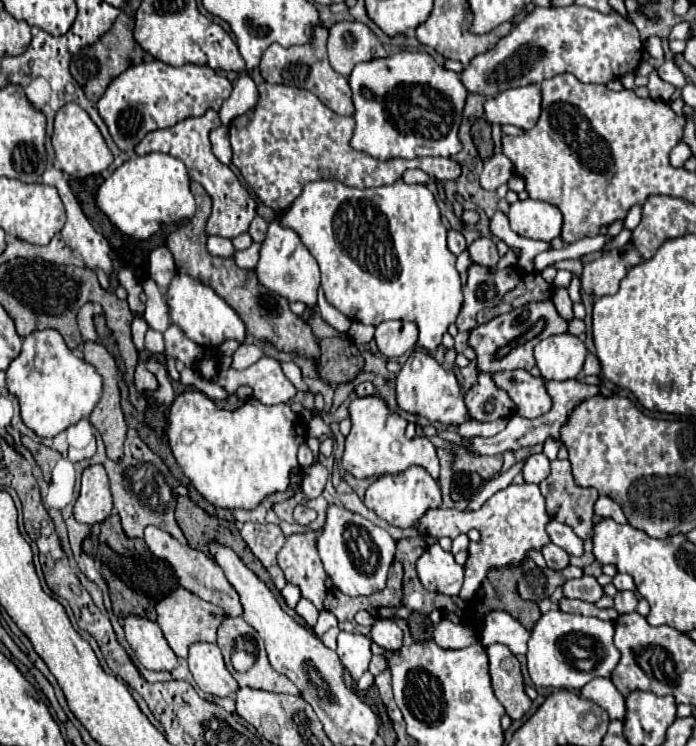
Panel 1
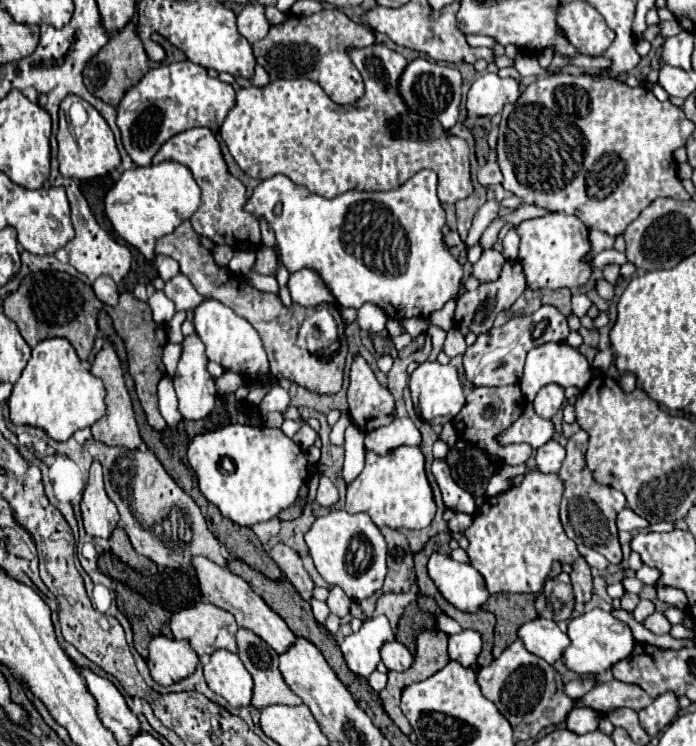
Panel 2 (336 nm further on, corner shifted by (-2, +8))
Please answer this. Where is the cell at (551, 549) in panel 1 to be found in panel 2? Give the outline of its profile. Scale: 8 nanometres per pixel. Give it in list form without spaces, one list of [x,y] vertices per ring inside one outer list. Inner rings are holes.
[[[578,557],[578,559],[572,563],[570,579],[572,579],[572,585],[574,585],[576,601],[578,601],[578,603],[590,601],[590,595],[592,595],[592,575],[590,575],[588,563],[586,563],[582,557]]]

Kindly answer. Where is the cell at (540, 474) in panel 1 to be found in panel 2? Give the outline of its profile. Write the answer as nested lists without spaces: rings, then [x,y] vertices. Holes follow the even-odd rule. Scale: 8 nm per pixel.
[[[550,439],[546,445],[536,449],[536,465],[542,473],[558,473],[564,455],[564,447],[558,441]]]

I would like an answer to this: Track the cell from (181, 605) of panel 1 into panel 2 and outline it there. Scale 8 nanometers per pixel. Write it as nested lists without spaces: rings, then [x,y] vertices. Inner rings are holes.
[[[196,601],[194,605],[190,605],[186,609],[180,609],[178,613],[172,615],[170,629],[172,629],[174,639],[184,639],[184,641],[190,643],[190,647],[198,653],[202,663],[206,663],[208,657],[212,655],[212,651],[216,651],[216,649],[236,651],[236,639],[234,639],[234,633],[238,629],[236,619],[232,617],[232,613],[220,609],[220,607],[212,605],[212,603]]]

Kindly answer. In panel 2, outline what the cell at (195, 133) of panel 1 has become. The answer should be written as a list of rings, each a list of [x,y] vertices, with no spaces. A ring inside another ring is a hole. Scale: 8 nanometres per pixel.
[[[192,127],[170,137],[154,155],[154,163],[164,159],[186,165],[202,189],[202,205],[190,219],[198,235],[210,237],[216,245],[232,245],[232,249],[258,249],[262,245],[258,219],[244,209],[248,201],[246,187],[228,173],[220,145],[208,127]]]

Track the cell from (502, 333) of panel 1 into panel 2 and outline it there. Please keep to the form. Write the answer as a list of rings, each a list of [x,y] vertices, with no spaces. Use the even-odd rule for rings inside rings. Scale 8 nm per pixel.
[[[542,305],[538,311],[530,315],[516,315],[508,319],[502,327],[492,327],[488,333],[478,335],[476,343],[470,345],[464,353],[464,369],[466,377],[472,385],[484,387],[500,387],[518,383],[524,371],[524,357],[532,347],[538,347],[548,341],[566,341],[570,327],[566,317],[552,305]]]

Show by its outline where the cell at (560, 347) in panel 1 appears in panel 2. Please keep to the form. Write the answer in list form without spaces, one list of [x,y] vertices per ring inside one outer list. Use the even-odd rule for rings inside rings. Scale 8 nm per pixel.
[[[558,341],[558,343],[544,343],[544,345],[528,351],[524,375],[520,379],[520,389],[528,401],[534,401],[536,393],[548,383],[556,383],[560,387],[584,389],[584,385],[588,385],[590,379],[592,379],[592,367],[586,361],[586,357],[576,347],[570,347],[568,343]]]

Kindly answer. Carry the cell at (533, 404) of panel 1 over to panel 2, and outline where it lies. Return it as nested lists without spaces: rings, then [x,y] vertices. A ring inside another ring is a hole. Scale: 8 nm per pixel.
[[[550,383],[550,385],[544,385],[538,391],[538,395],[536,395],[536,399],[534,399],[532,405],[534,405],[534,411],[540,417],[550,419],[562,407],[564,399],[566,399],[564,397],[564,389],[560,385],[556,385],[556,383]]]

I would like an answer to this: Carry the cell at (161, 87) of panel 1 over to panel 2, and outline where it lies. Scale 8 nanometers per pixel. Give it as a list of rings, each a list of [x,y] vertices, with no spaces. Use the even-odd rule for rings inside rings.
[[[186,59],[150,69],[132,89],[128,89],[116,107],[116,123],[122,133],[124,149],[132,161],[136,165],[150,165],[154,153],[168,137],[192,127],[208,127],[218,131],[234,105],[236,91],[232,85],[210,77],[202,65]]]

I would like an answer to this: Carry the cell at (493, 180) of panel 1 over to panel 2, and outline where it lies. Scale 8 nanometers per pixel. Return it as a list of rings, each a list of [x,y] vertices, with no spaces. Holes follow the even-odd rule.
[[[490,155],[486,165],[478,171],[478,183],[484,185],[484,187],[502,183],[502,173],[500,173],[500,167],[498,167],[498,161],[496,161],[494,155]]]

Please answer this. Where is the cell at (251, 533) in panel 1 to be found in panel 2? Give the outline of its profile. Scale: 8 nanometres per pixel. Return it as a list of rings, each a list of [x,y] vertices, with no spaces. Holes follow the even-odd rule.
[[[276,543],[268,555],[274,559],[274,563],[280,567],[280,571],[290,579],[290,583],[300,593],[300,597],[310,601],[314,583],[312,583],[310,575],[306,573],[306,569],[302,567],[302,559],[298,557],[298,553],[284,543]]]

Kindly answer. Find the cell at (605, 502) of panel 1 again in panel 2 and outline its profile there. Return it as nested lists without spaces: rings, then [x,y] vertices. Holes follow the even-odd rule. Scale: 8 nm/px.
[[[624,507],[620,513],[618,513],[618,529],[620,531],[630,531],[630,533],[636,533],[638,529],[646,529],[648,527],[648,521],[642,519],[640,515],[636,515],[632,509]]]

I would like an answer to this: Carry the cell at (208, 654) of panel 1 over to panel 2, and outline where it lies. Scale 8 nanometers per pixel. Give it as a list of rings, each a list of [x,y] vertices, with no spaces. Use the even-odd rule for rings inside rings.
[[[216,649],[204,665],[204,679],[208,687],[222,695],[232,707],[250,705],[252,677],[236,653]]]

